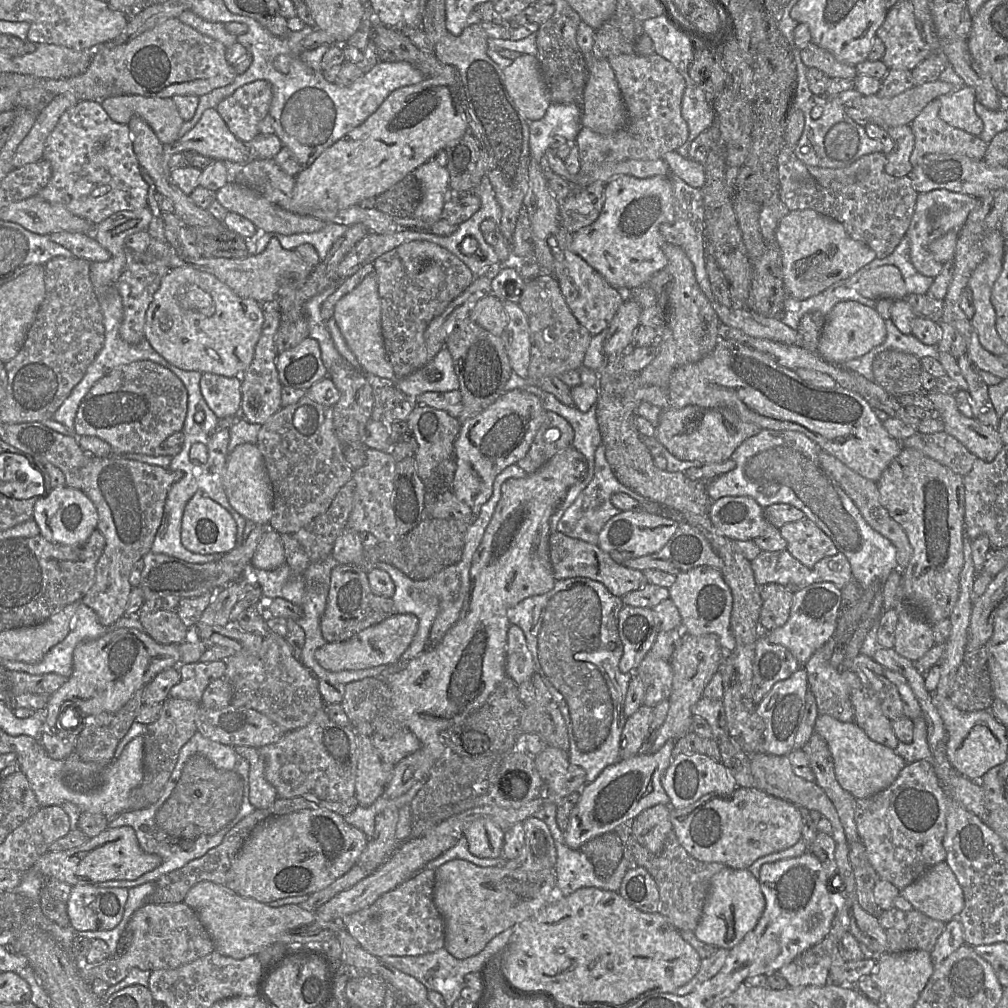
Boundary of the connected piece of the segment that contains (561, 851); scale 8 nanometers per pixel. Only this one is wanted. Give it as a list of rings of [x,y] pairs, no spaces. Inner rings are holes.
[[[545,803],[544,806],[534,815],[538,819],[541,819],[549,828],[552,838],[555,843],[557,851],[557,862],[555,865],[556,875],[556,895],[568,896],[576,890],[584,887],[595,887],[608,891],[618,892],[622,883],[622,880],[628,871],[627,861],[623,857],[618,867],[609,879],[600,879],[594,871],[594,866],[579,849],[572,849],[565,843],[564,833],[559,828],[556,820],[557,805],[555,803]]]

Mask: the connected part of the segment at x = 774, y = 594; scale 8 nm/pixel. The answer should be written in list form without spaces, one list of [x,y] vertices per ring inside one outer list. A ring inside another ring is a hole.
[[[777,583],[760,586],[762,608],[759,617],[761,631],[783,626],[790,615],[794,593]]]

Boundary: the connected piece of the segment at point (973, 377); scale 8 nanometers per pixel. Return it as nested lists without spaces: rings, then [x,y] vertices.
[[[962,355],[957,359],[959,368],[968,383],[968,392],[972,405],[972,416],[981,423],[998,429],[1000,419],[988,393],[988,385],[977,373],[969,356]]]

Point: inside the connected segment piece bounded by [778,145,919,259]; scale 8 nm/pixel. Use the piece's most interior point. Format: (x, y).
(875, 208)

